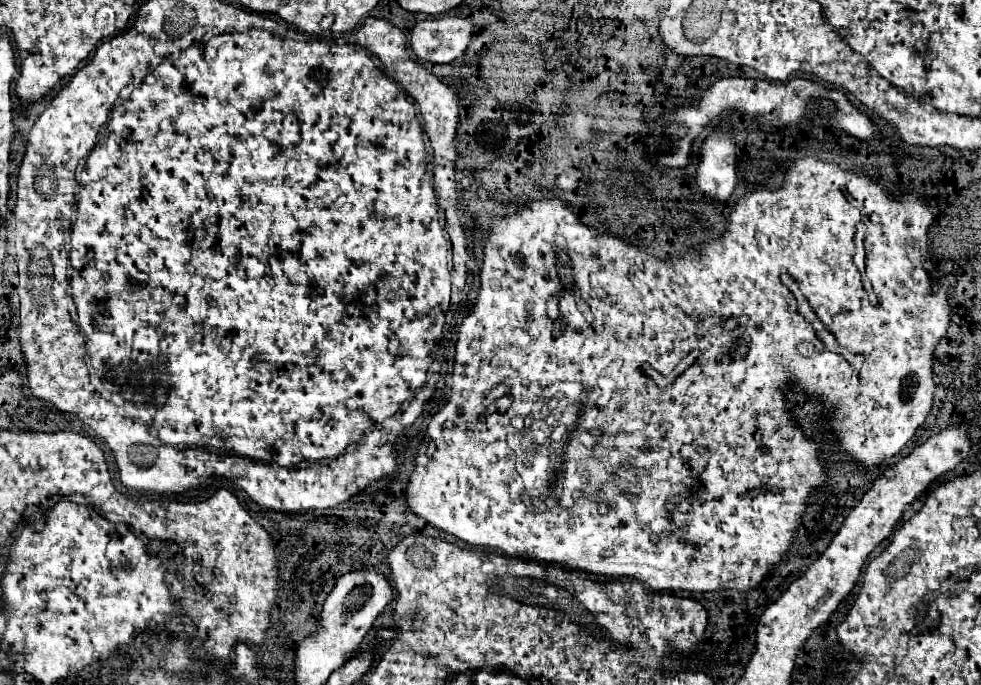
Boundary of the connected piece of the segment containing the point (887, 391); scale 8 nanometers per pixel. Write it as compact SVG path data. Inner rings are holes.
M801 158L801 160L795 160L795 162L793 162L793 164L791 164L791 168L789 168L789 170L785 170L785 178L783 178L783 186L781 186L781 188L779 188L779 190L767 190L767 188L763 188L763 186L757 186L757 190L755 190L755 192L749 192L749 194L745 194L745 196L743 196L743 198L741 198L741 200L739 200L739 202L737 202L737 206L735 206L735 208L733 208L733 212L731 212L731 218L729 218L729 226L727 226L727 232L723 232L723 234L721 234L721 236L719 236L719 238L717 238L717 240L715 240L715 242L709 242L709 244L705 244L705 246L703 246L703 248L701 248L701 252L699 252L699 254L697 254L697 252L693 252L693 254L685 254L685 256L683 256L683 258L673 258L673 260L667 260L667 262L661 262L661 260L657 260L657 258L653 258L653 256L649 256L649 254L645 254L645 252L641 252L641 250L639 250L639 248L635 248L635 246L629 246L629 244L627 244L627 242L623 242L623 240L619 240L619 238L615 238L615 236L609 236L609 234L599 234L599 232L595 232L595 230L593 230L593 228L589 228L589 226L585 226L585 224L583 224L583 222L581 222L581 220L579 220L579 218L575 218L575 214L573 214L573 212L571 212L571 210L569 210L569 208L567 208L567 206L565 206L565 202L563 202L563 200L541 200L541 202L533 202L533 204L525 204L525 208L523 208L523 210L521 210L521 212L517 212L517 214L511 214L511 216L505 216L505 218L493 218L493 232L491 232L491 234L489 234L489 242L487 242L487 246L485 246L485 262L483 262L483 268L481 268L481 290L479 290L479 298L477 298L477 304L475 304L475 306L473 306L473 312L471 312L471 314L469 314L469 316L467 316L467 318L465 318L465 320L463 320L463 322L461 322L461 324L445 324L445 328L443 328L443 332L459 332L459 338L457 338L457 356L455 356L455 368L453 368L453 384L452 384L452 388L451 388L451 391L450 391L450 393L449 393L449 398L448 398L448 402L447 402L447 404L445 404L445 405L444 405L444 406L443 406L443 407L442 407L442 408L441 408L441 410L440 410L440 411L439 411L439 412L437 412L437 413L436 413L436 414L435 414L435 415L433 415L433 416L432 416L432 417L431 417L431 418L430 418L430 421L429 421L429 424L428 424L428 427L427 427L427 430L426 430L426 435L427 435L427 436L425 436L425 437L424 437L424 439L423 439L423 440L422 440L422 441L421 441L421 443L420 443L420 446L419 446L419 448L418 448L418 450L417 450L417 454L416 454L416 458L415 458L415 461L416 461L416 464L415 464L415 472L413 472L413 474L411 474L411 480L409 480L409 481L408 481L408 484L407 484L407 491L406 491L406 500L407 500L407 504L409 504L409 508L411 508L411 510L413 510L413 512L415 512L415 514L419 514L419 516L421 516L421 518L423 518L423 520L427 520L427 522L429 522L429 524L433 524L433 526L435 526L435 528L439 528L439 530L445 530L445 532L449 532L449 534L453 534L453 536L455 536L455 538L461 538L461 540L463 540L463 542L467 542L467 544L471 544L471 546L483 546L483 548L495 548L495 550L501 550L501 552L503 552L503 554L507 554L507 556L529 556L529 558L531 558L531 560L538 560L538 561L540 561L540 560L542 560L542 561L545 561L545 562L550 562L550 563L551 563L551 562L560 562L560 563L565 563L565 564L569 564L569 566L571 566L571 568L581 568L581 570L587 570L587 572L593 572L593 574L603 574L603 576L613 576L613 578L617 578L617 576L627 576L627 578L635 578L635 580L639 580L639 582L647 582L647 586L651 586L651 588L653 588L653 590L681 590L681 588L683 588L683 590L689 590L689 592L709 592L709 590L723 590L723 588L741 588L741 590L749 590L749 588L757 588L757 586L759 586L759 582L761 582L761 580L763 580L763 578L765 578L765 576L767 576L767 574L769 574L769 570L773 570L773 568L775 568L775 566L777 566L777 562L779 562L779 560L781 560L781 558L783 558L783 554L785 554L785 552L787 552L787 548L789 548L789 546L791 546L791 538L793 538L793 536L795 536L795 530L797 530L797 526L799 526L799 518L801 518L801 514L803 514L803 510L805 510L805 508L807 508L807 506L805 506L805 502L807 502L807 498L809 498L809 496L813 496L813 494L815 494L815 488L817 488L817 486L821 486L821 484L823 484L823 482L825 482L825 478L827 478L827 472L825 472L825 462L821 462L821 460L819 460L819 458L817 458L817 454L819 454L819 452L817 452L817 446L815 446L815 442L811 442L811 440L809 440L809 438L807 438L807 436L805 436L805 434L803 434L803 432L801 432L801 430L799 430L799 428L797 428L797 424L795 424L795 418L793 418L793 416L791 416L791 414L789 414L789 411L788 411L788 410L787 410L787 409L786 409L786 404L787 404L787 402L788 402L788 400L789 400L789 399L788 399L788 395L791 395L791 394L792 394L792 393L794 393L794 394L800 394L800 395L803 395L803 396L813 396L813 398L819 398L819 400L821 400L821 402L823 402L823 404L825 404L825 406L827 406L827 408L829 408L829 410L831 410L831 416L827 416L827 418L823 418L823 422L825 422L825 424L829 424L829 426L831 426L831 430L835 430L835 434L837 434L837 436L839 436L839 444L837 444L837 446L835 446L835 452L837 452L837 454L849 454L849 456L853 456L853 458L857 458L857 460L859 460L859 462L861 462L861 466L863 466L863 468L871 468L871 466L877 466L877 464L881 464L881 462L883 462L883 460L891 460L891 458L893 458L893 456L895 456L895 454L897 454L897 452L899 452L899 450L901 450L901 448L903 448L903 446L905 446L905 444L907 444L907 442L909 442L909 440L911 440L911 438L913 438L913 434L915 434L915 430L917 430L917 428L919 428L919 426L921 426L921 424L923 424L923 422L925 422L925 418L927 418L927 414L929 414L929 410L931 410L931 400L933 400L933 390L935 390L935 382L933 382L933 370L931 370L931 364L933 364L933 350L935 350L935 346L937 346L937 344L939 344L939 340L941 340L941 338L943 338L943 336L945 336L945 332L947 332L947 328L949 328L949 318L951 318L951 314L953 314L953 310L951 310L951 306L949 306L949 300L947 300L947 296L945 296L945 292L943 292L943 290L939 290L939 292L937 292L937 290L931 290L931 278L929 278L929 274L931 274L931 270L933 270L933 264L931 264L931 258L929 258L929 252L927 252L927 228L929 228L929 224L931 224L931 222L933 222L933 214L931 214L931 210L929 210L929 206L927 206L927 202L925 202L925 200L921 200L921 198L919 198L919 196L917 196L917 194L913 194L913 192L911 192L911 194L903 194L903 198L897 198L897 200L895 200L895 198L891 198L891 196L889 196L889 192L887 192L887 190L885 190L885 181L884 181L884 180L881 180L881 182L879 182L879 180L875 180L875 178L869 178L869 176L865 176L865 175L864 175L864 174L861 174L861 173L856 173L856 174L849 174L849 172L848 172L848 171L845 171L845 170L839 170L839 168L837 168L837 166L835 166L835 164L827 164L827 162L819 162L819 160L817 160L817 158ZM553 296L555 296L555 298L557 298L557 300L559 300L559 310L565 310L565 308L571 308L571 306L573 306L573 304L575 304L575 302L577 302L577 304L585 304L585 306L587 306L587 310L589 310L589 312L591 312L591 314L593 314L593 322L587 322L587 320L585 320L585 316L583 316L583 312L581 312L581 310L573 310L573 312L571 312L571 314L575 314L575 316L569 316L569 318L567 318L567 320L565 320L565 322L563 322L563 320L561 320L561 316L559 316L559 318L553 318L553 316L551 316L551 314L549 314L549 310L547 310L547 304L549 304L549 300L551 300L551 298L553 298ZM737 311L745 311L745 312L743 312L743 316L745 316L745 318L747 318L747 322L741 322L741 328L745 328L745 332L753 332L753 334L751 334L751 336L747 336L747 338L749 338L749 342L747 342L747 354L745 354L745 358L737 358L737 360L735 360L735 358L731 358L731 347L732 347L732 345L733 345L733 343L734 343L734 340L735 340L735 339L734 339L734 338L735 338L735 337L737 337L737 336L738 336L738 335L737 335L737 330L734 330L734 331L733 331L733 332L732 332L732 333L724 333L724 335L723 335L723 336L713 336L713 335L711 335L711 333L710 333L710 327L711 327L711 326L712 326L712 325L713 325L713 324L716 324L716 323L717 323L717 322L723 322L723 320L725 320L725 318L727 318L727 316L731 316L731 314L737 314ZM818 318L819 318L819 320L821 320L821 322L823 322L823 324L825 324L825 326L827 326L827 328L829 328L829 330L831 330L831 333L830 333L830 332L827 332L827 330L825 330L825 329L819 329L819 321L818 321ZM835 338L837 338L837 342L839 342L839 344L841 344L841 346L843 346L843 348L847 348L847 350L851 350L851 352L857 352L857 354L856 354L856 355L855 355L855 360L854 360L854 359L853 359L853 362L850 362L850 364L849 364L849 362L847 362L847 358L845 358L845 356L841 356L841 354L835 354L835 352L831 352L831 350L830 350L830 349L832 349L832 348L841 348L841 347L839 347L839 345L838 345L838 344L837 344L837 342L836 342L836 340L835 340ZM507 352L527 352L527 354L533 354L533 356L535 356L535 358L531 358L531 360L535 360L535 362L533 362L533 364L535 364L535 366L533 366L533 368L531 368L531 370L535 370L535 374L533 374L533 376L531 376L531 380L529 380L529 378L527 378L527 382L537 382L537 386L545 386L545 388L543 388L543 394L539 394L539 396L543 396L543 399L546 399L546 400L547 400L547 401L548 401L548 400L551 400L551 399L552 399L552 398L553 398L553 399L556 399L556 400L555 400L555 401L557 401L557 406L556 406L556 408L555 408L555 410L554 410L554 411L564 411L564 401L565 401L565 400L567 400L567 401L569 401L569 399L568 399L568 397L567 397L567 396L566 396L566 395L565 395L565 394L564 394L564 393L562 393L562 391L560 391L560 390L557 390L557 389L558 389L558 388L557 388L557 386L558 386L558 383L561 383L561 382L577 382L577 384L581 384L581 386L583 386L583 390L585 390L585 402L583 402L583 404L581 404L581 410L579 410L579 418L577 418L577 422L575 422L575 430L573 430L573 432L571 432L571 436L569 436L569 440L567 440L567 442L565 442L565 454L563 454L563 464L561 464L561 470L559 470L559 472L557 472L557 476L555 476L555 478L553 478L553 480L549 480L549 496L547 496L547 498L543 498L543 500L539 500L539 502L531 502L531 498L529 498L529 496L527 496L527 494L525 494L525 491L526 491L526 492L527 492L527 493L529 493L529 491L531 491L531 489L535 489L535 487L534 487L534 482L535 482L535 480L536 480L536 477L535 477L535 476L536 476L536 474L535 474L535 473L534 473L534 472L530 472L530 473L529 473L529 471L530 471L530 468L531 468L531 467L529 467L529 466L528 466L528 465L530 465L530 459L532 459L532 457L533 457L533 455L538 455L538 454L532 454L532 453L530 453L530 452L527 452L527 451L524 451L524 450L523 450L523 449L522 449L522 448L521 448L521 442L520 442L520 440L521 440L521 435L516 435L516 434L521 434L521 433L527 433L527 429L526 429L526 428L523 428L523 429L521 429L521 430L518 430L518 431L517 431L517 432L516 432L516 429L515 429L515 428L514 428L514 427L513 427L513 426L512 426L512 424L511 424L511 419L512 419L512 418L515 418L515 414L513 414L513 412L505 412L505 414L499 414L499 412L493 412L493 410L487 410L487 406L485 406L485 392L487 392L487 390L485 390L485 388L487 388L487 384L485 384L485 382L491 382L491 374L493 374L493 370L495 370L495 372L497 372L497 370L499 370L499 368L501 368L501 366L505 366L505 364L507 364ZM864 356L865 356L865 358L875 358L875 360L877 360L877 358L879 358L879 360L887 360L887 364L879 364L879 366L871 366L871 364L869 364L869 362L865 362L865 364L863 364L863 363L864 363L864 360L865 360L865 358L864 358ZM487 414L495 414L495 418L493 418L493 420L487 420ZM647 414L649 414L649 418L657 418L657 420L661 420L661 426L659 426L659 430L655 430L655 428L653 428L653 436L651 436L651 432L649 432L649 434L637 434L637 416L643 416L643 418L645 418L645 416L647 416ZM447 420L451 420L451 422L453 422L453 428L445 428L445 427L444 427L444 423L445 423L445 422L446 422L446 421L447 421ZM428 436L429 436L429 438L430 438L430 439L432 439L432 440L433 440L433 441L434 441L434 442L435 442L435 444L437 444L437 450L435 450L435 452L433 452L433 454L430 454L430 453L429 453L429 451L428 451L428 447L429 447L429 443L428 443ZM665 452L667 452L667 454L669 454L669 456L675 456L675 458L669 458L669 460L667 460L667 462L665 462ZM679 452L681 452L681 454L682 454L682 456L683 456L683 457L684 457L684 458L685 458L685 459L686 459L686 460L687 460L687 462L688 462L688 464L689 464L689 466L690 466L690 469L691 469L691 470L692 470L692 471L693 471L693 472L701 472L701 471L702 471L702 472L701 472L701 474L699 474L699 476L698 476L698 478L697 478L697 476L695 476L695 474L693 474L693 472L691 472L691 470L689 470L689 466L687 466L687 462L685 462L685 460L683 460L683 458L681 458L681 456L677 456L677 454L679 454ZM699 482L701 482L701 496L711 496L711 498L709 498L709 500L705 500L705 502L701 502L701 500L699 500L699 502L697 502L697 500L695 500L695 498L693 498L693 496L691 496L691 498L685 498L685 496L687 496L687 494L691 494L691 490L695 490L695 488L699 488ZM759 488L769 488L769 490L767 490L767 489L765 489L765 490L761 490L761 491L760 491L760 492L759 492L759 493L758 493L758 495L757 495L757 496L755 496L755 497L749 497L749 496L743 496L743 497L741 497L741 498L740 498L740 496L739 496L739 495L740 495L740 494L743 494L743 493L746 493L746 492L747 492L747 490L759 490ZM727 492L729 492L729 502L725 502L725 500L717 500L717 498L719 498L719 496L725 496L725 494L727 494ZM665 494L673 494L673 500L675 500L675 502L665 502Z

